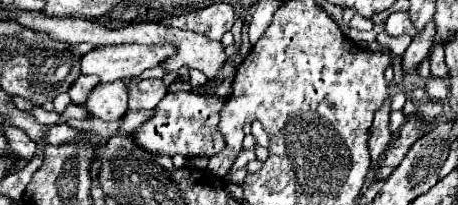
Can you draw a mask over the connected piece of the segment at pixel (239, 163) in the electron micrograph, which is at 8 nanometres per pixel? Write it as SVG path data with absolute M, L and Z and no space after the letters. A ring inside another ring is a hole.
M242 149L238 155L238 157L236 158L236 160L234 161L231 169L229 170L229 172L226 174L225 176L225 180L226 177L231 174L233 171L238 170L240 168L245 167L250 161L256 159L256 154L253 150L247 150L247 149Z

